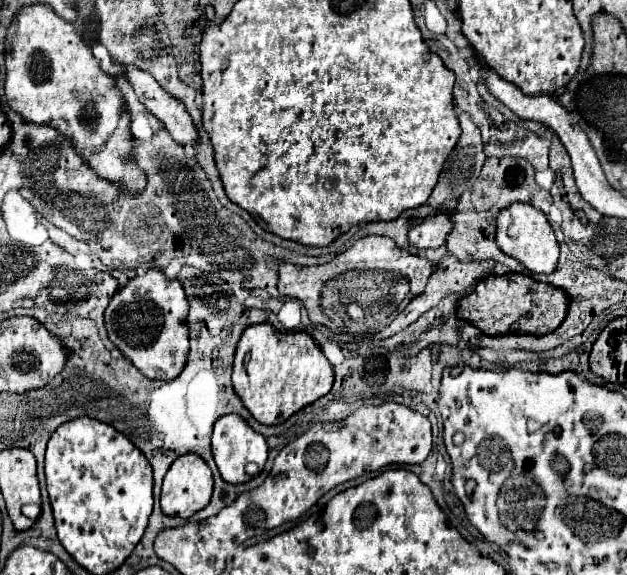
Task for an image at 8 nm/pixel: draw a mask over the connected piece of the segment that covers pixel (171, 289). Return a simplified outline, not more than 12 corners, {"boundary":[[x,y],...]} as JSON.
{"boundary":[[159,269],[111,299],[105,325],[149,379],[189,353],[189,303]]}

